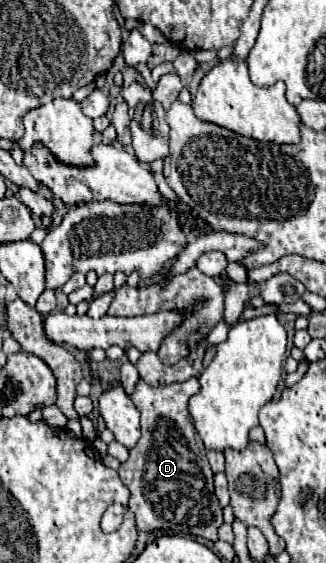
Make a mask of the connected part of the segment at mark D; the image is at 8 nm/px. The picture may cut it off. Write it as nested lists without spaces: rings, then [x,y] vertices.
[[[191,378],[191,380],[187,380],[187,382],[179,382],[179,384],[159,386],[159,388],[151,388],[151,386],[145,384],[143,380],[137,382],[135,392],[131,394],[131,400],[133,400],[133,404],[137,406],[137,410],[141,412],[141,438],[139,438],[137,446],[129,450],[129,458],[127,458],[127,462],[121,464],[121,468],[119,468],[119,478],[121,478],[121,482],[131,490],[129,508],[133,510],[133,514],[135,514],[135,518],[137,518],[137,528],[139,528],[139,530],[143,530],[143,532],[169,530],[169,532],[173,532],[173,534],[179,534],[179,532],[181,532],[183,536],[191,536],[191,534],[193,534],[193,536],[203,536],[203,538],[207,538],[207,540],[217,542],[217,530],[219,530],[219,526],[223,524],[223,510],[221,510],[219,500],[217,500],[215,490],[213,490],[213,472],[211,472],[211,468],[209,468],[209,464],[207,464],[207,450],[205,450],[201,438],[197,436],[197,430],[195,430],[193,420],[191,420],[189,410],[187,410],[187,400],[189,400],[197,390],[199,390],[199,382],[197,382],[197,378]]]

